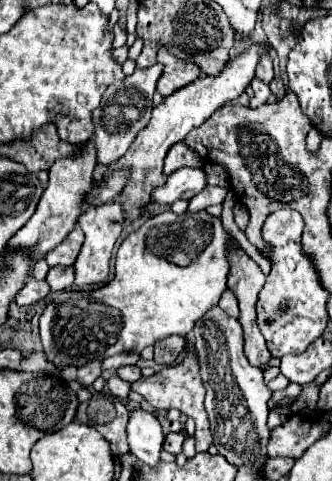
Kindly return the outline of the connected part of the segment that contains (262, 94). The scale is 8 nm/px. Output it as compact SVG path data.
M254 77L250 85L255 95L253 98L251 98L249 107L257 108L260 107L260 105L265 104L266 99L268 99L268 95L270 95L270 89L268 89L268 85L266 85L264 81L261 81L257 77Z

